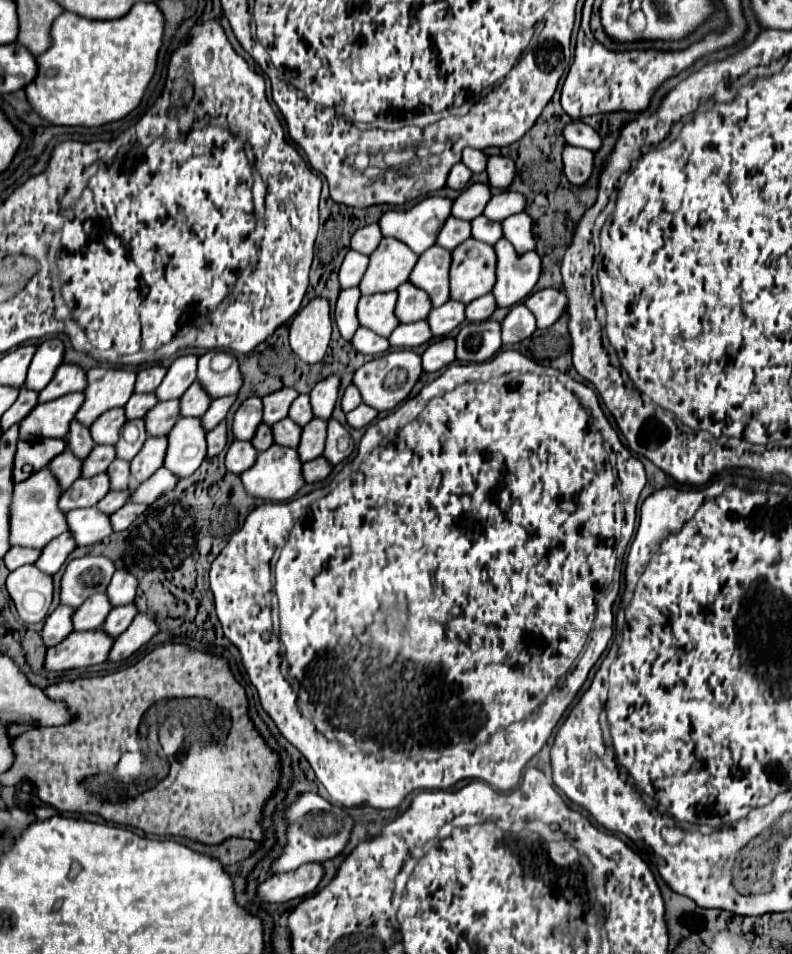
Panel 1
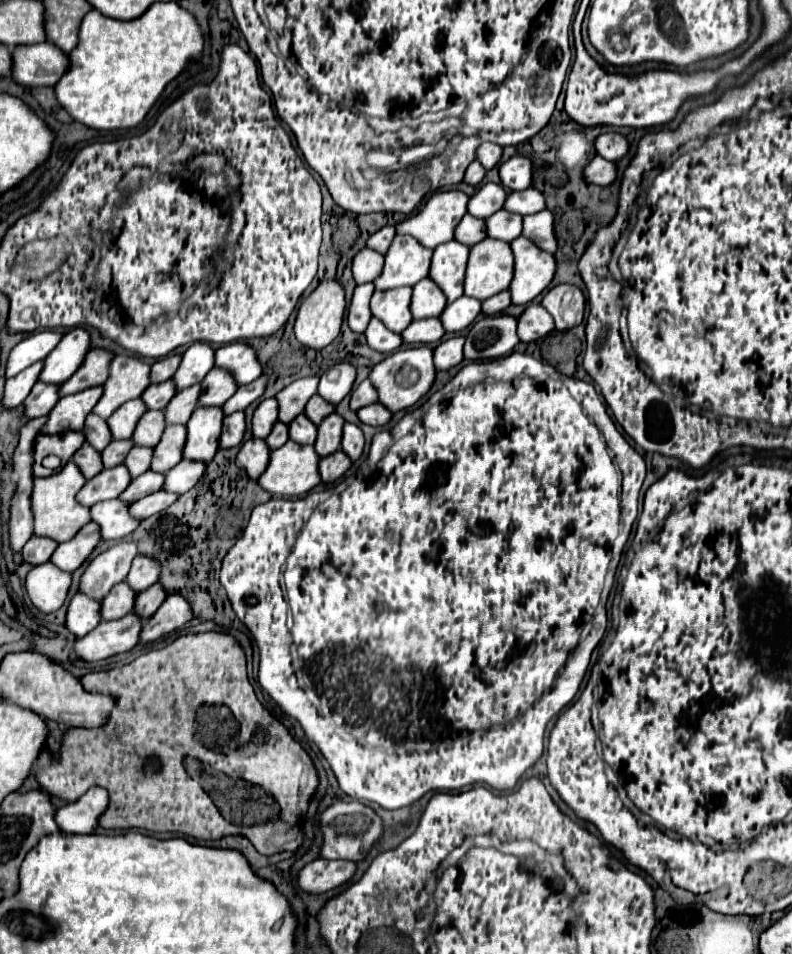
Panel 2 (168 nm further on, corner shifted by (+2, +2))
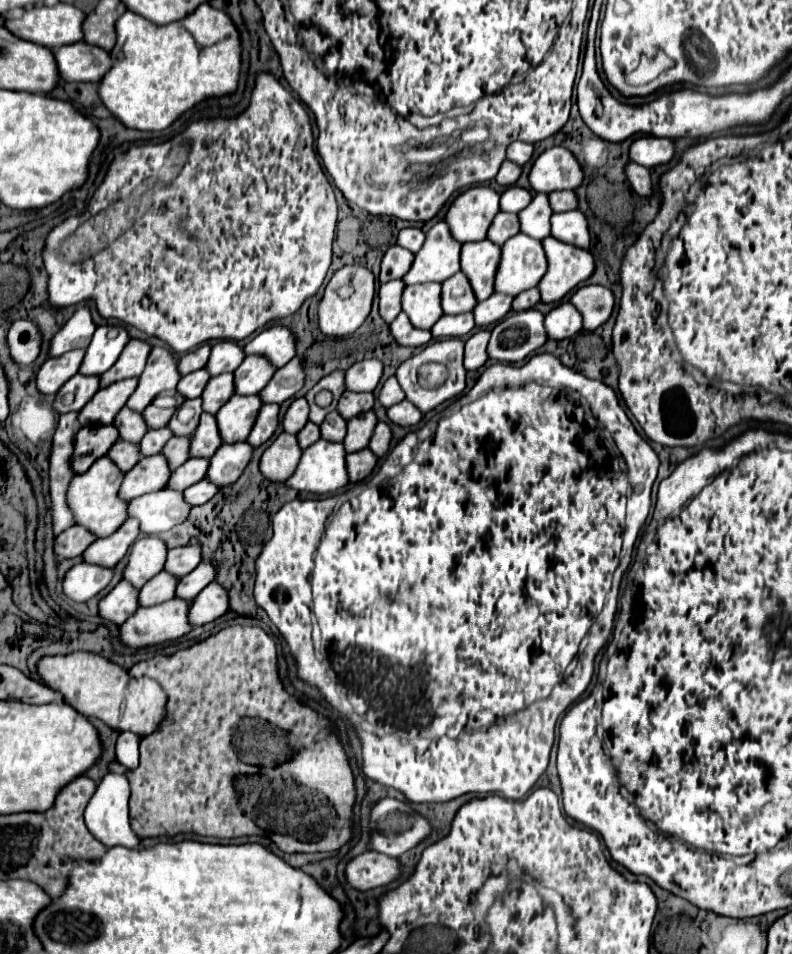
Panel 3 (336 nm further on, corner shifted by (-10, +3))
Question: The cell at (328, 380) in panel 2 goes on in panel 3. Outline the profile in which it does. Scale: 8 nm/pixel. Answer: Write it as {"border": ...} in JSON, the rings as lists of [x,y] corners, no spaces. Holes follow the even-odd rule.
{"border":[[[376,358],[356,362],[346,370],[346,388],[352,392],[372,392],[382,378],[382,368],[382,362]]]}

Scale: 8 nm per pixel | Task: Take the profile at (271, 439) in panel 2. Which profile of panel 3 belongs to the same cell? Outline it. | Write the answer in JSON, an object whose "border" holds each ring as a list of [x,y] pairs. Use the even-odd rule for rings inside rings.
{"border":[[[308,422],[308,424],[298,432],[298,442],[300,442],[302,448],[308,448],[308,446],[312,446],[312,444],[318,442],[318,440],[320,440],[320,426],[318,426],[318,424]]]}

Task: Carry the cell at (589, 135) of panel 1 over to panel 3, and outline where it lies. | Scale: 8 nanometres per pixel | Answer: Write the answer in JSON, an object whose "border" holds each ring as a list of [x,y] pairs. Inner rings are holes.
{"border":[[[644,136],[632,142],[630,146],[630,158],[632,162],[654,168],[672,162],[676,150],[674,150],[674,140],[668,138],[654,138],[654,136]]]}

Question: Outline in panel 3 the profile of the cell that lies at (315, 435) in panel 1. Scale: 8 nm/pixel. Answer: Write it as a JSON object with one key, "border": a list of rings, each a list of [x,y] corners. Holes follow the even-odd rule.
{"border":[[[364,412],[348,420],[348,434],[344,440],[346,452],[358,452],[368,448],[368,438],[372,438],[372,428],[376,428],[378,418],[374,412]]]}

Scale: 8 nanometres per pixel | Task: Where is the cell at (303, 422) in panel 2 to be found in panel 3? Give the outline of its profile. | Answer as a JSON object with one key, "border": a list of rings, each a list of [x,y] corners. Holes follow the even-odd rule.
{"border":[[[330,412],[326,420],[320,424],[320,432],[324,440],[342,442],[346,436],[346,420],[338,412]]]}

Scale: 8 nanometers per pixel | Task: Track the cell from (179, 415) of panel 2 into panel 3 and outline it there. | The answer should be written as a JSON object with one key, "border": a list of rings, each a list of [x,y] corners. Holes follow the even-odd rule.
{"border":[[[220,374],[220,376],[214,376],[204,394],[202,394],[202,400],[204,400],[204,412],[210,412],[210,414],[216,414],[230,398],[234,396],[234,380],[232,380],[232,374]]]}

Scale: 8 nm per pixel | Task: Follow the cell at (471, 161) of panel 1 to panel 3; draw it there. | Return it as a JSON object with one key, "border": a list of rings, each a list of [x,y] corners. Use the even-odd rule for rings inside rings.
{"border":[[[512,142],[508,146],[508,160],[516,162],[516,164],[526,164],[534,154],[534,144],[528,142]]]}

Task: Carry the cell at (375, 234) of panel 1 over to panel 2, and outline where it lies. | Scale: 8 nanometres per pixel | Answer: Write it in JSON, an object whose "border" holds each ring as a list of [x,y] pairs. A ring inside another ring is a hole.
{"border":[[[386,225],[386,227],[378,229],[376,233],[372,233],[372,235],[368,237],[366,247],[374,249],[374,251],[378,251],[378,253],[386,253],[388,247],[390,247],[390,243],[392,243],[392,239],[394,239],[394,235],[396,235],[394,227],[392,227],[392,225]]]}

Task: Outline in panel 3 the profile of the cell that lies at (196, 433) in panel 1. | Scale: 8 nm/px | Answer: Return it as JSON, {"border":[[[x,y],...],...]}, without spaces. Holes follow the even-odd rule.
{"border":[[[234,394],[216,414],[224,444],[246,440],[248,432],[252,430],[252,424],[256,422],[256,412],[260,412],[260,408],[262,408],[262,400],[258,394],[252,396]]]}

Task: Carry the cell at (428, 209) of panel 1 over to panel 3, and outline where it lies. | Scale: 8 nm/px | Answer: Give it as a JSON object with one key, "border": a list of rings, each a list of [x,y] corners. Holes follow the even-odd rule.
{"border":[[[474,186],[452,202],[446,222],[458,242],[476,242],[486,238],[496,212],[500,212],[500,194],[490,186]]]}

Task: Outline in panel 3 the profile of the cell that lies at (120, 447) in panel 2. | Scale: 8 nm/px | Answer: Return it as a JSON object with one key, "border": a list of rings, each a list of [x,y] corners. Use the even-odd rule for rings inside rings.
{"border":[[[158,428],[158,430],[150,430],[142,442],[140,442],[140,450],[142,450],[142,456],[152,456],[152,454],[160,454],[164,444],[172,438],[172,430],[170,428]]]}

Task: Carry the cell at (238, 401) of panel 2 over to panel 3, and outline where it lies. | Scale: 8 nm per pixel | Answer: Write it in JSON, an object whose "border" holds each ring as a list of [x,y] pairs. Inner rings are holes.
{"border":[[[294,358],[286,366],[278,368],[270,384],[260,392],[260,396],[264,404],[268,402],[282,404],[284,400],[292,398],[304,386],[304,380],[306,380],[306,374],[302,370],[302,358]]]}

